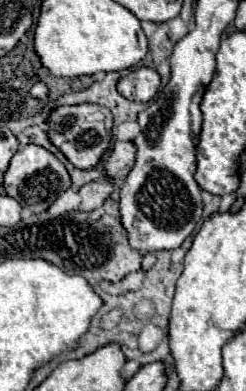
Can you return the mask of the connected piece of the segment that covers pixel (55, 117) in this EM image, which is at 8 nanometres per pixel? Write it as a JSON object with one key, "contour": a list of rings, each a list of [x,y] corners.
{"contour":[[[82,103],[82,105],[66,105],[52,111],[48,121],[50,141],[66,155],[66,159],[78,169],[92,169],[100,163],[102,155],[110,147],[112,135],[112,115],[104,107]]]}

